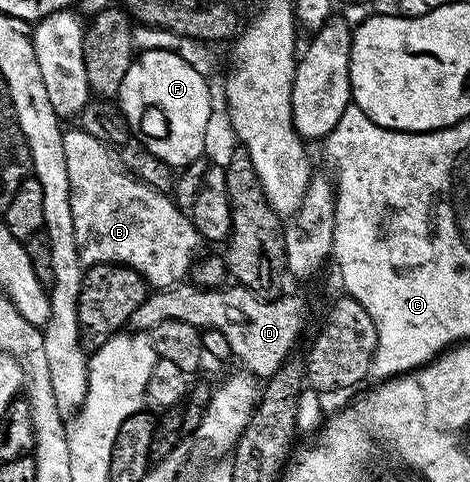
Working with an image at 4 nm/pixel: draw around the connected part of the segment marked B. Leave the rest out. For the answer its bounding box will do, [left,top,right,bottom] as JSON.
[63,129,201,289]

